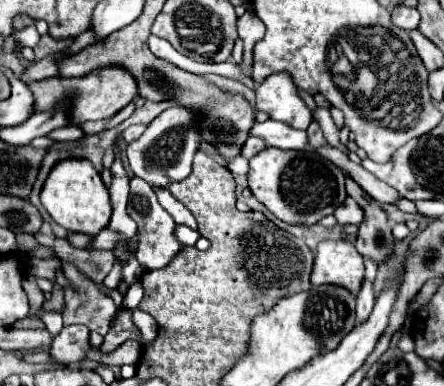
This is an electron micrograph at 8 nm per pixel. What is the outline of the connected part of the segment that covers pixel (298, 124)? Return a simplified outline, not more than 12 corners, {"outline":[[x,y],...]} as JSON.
{"outline":[[272,74],[256,88],[256,110],[306,130],[312,112],[288,74]]}

